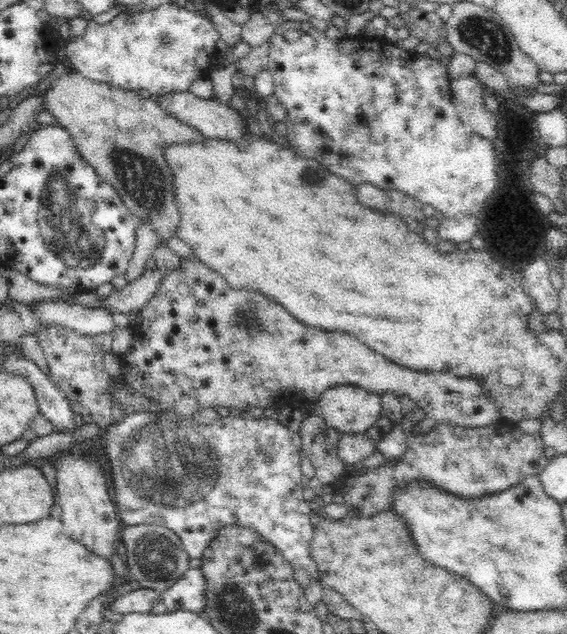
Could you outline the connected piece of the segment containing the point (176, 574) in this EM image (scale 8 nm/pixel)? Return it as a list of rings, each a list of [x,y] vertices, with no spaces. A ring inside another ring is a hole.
[[[123,525],[119,539],[127,549],[127,570],[129,579],[137,581],[141,588],[159,591],[169,590],[187,570],[189,555],[183,550],[181,539],[171,529],[159,525]]]

